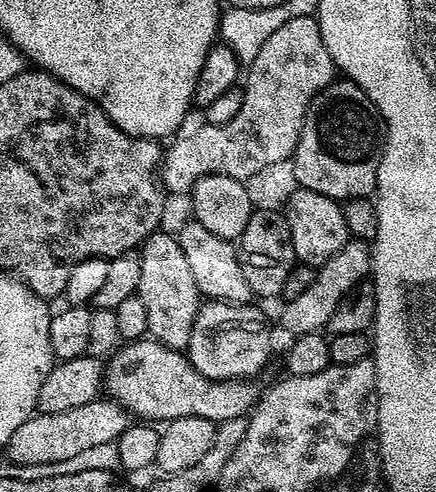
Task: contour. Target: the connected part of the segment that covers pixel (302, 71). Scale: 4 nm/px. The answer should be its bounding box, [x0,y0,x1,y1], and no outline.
[161,16,337,194]

